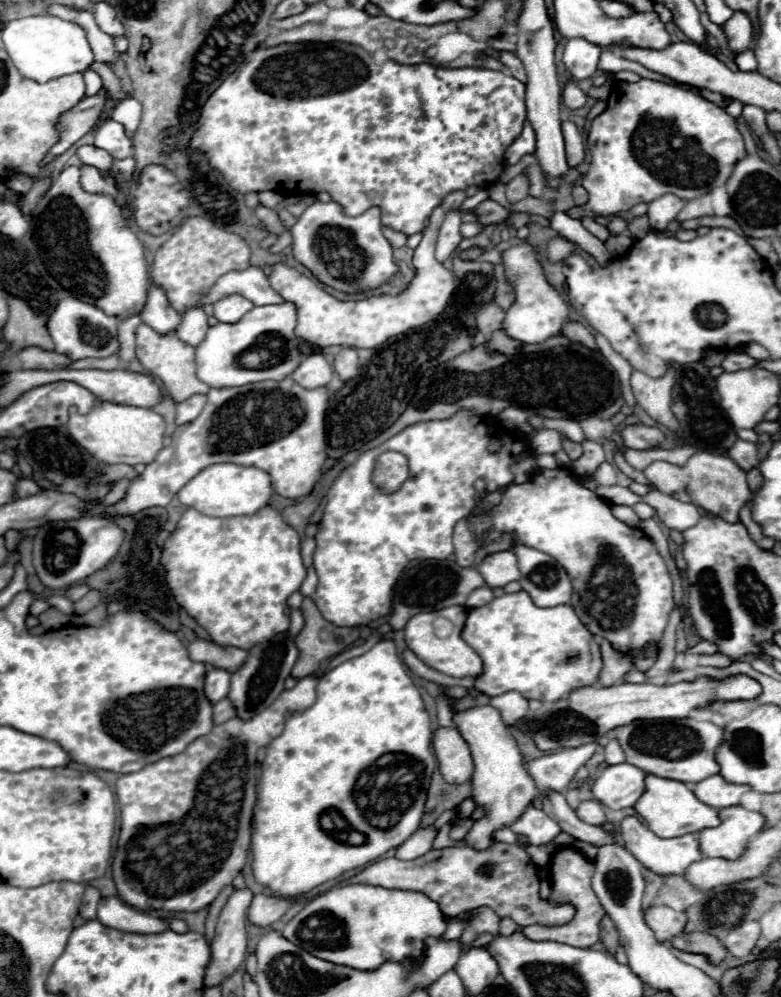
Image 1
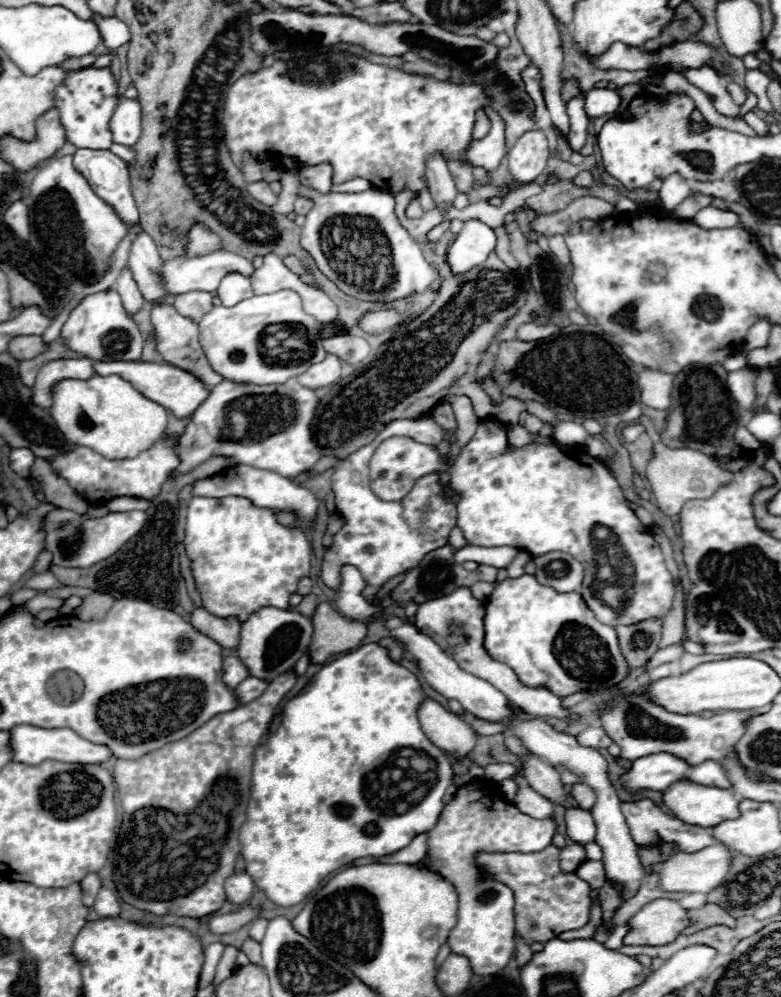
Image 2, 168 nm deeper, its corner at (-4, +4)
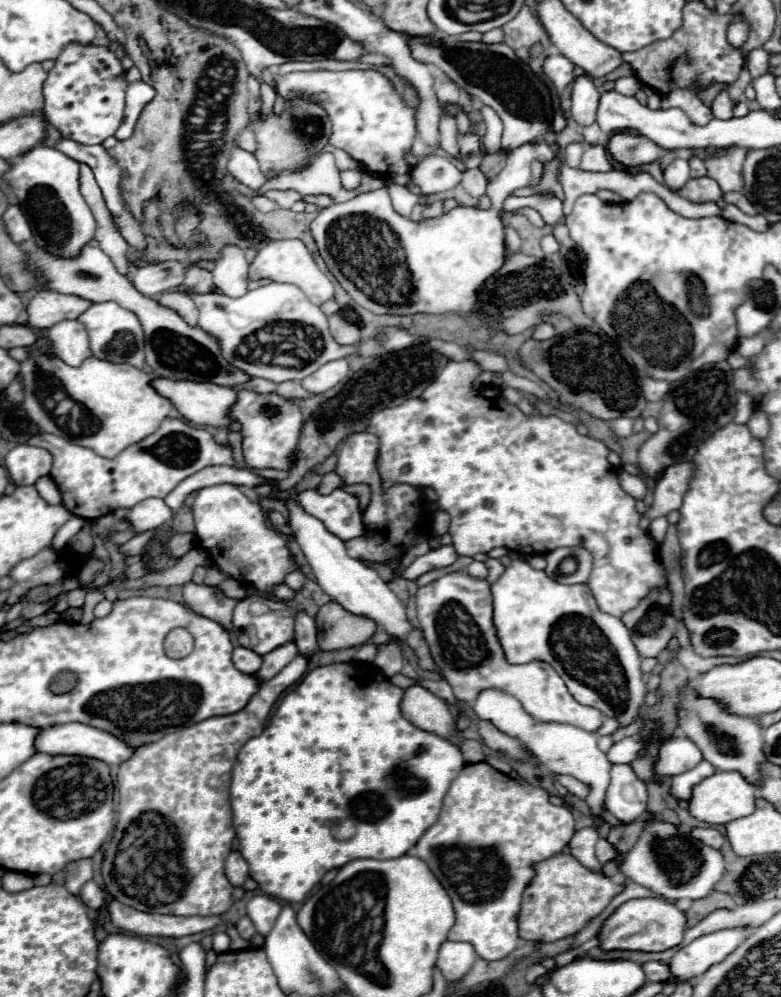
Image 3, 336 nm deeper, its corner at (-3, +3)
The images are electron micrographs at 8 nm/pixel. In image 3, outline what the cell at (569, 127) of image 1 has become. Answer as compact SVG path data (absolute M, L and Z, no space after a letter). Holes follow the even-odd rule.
M581 75L573 83L573 95L571 95L571 117L579 125L591 125L595 123L595 111L599 105L599 89L593 85L593 79L587 75Z

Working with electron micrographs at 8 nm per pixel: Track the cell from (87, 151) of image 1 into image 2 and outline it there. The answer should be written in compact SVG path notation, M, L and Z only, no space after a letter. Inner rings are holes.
M80 68L68 74L64 84L56 88L56 108L60 110L60 120L66 128L68 140L76 148L90 150L108 150L112 146L112 134L108 132L108 122L118 104L118 86L110 70Z

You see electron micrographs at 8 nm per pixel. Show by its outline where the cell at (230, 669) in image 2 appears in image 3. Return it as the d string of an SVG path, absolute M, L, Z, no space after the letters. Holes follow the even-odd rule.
M235 647L235 651L233 651L233 663L243 673L257 673L259 667L261 667L261 663L263 663L263 657L259 653L255 653L253 649Z

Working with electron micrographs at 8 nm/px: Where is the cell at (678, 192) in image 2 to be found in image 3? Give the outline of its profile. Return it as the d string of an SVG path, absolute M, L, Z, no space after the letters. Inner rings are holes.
M677 157L675 161L669 163L669 167L665 169L665 185L673 191L681 189L687 181L691 179L689 175L689 161L687 159L681 159Z

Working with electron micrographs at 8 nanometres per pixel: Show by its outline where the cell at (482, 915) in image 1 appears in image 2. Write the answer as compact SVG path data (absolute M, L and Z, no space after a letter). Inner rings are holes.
M494 782L466 784L442 810L438 824L430 830L428 862L448 878L458 892L458 924L448 936L454 954L470 960L478 976L498 974L514 956L514 896L512 890L494 880L482 880L482 870L474 862L478 850L488 852L538 852L556 834L554 820L536 820L508 804Z

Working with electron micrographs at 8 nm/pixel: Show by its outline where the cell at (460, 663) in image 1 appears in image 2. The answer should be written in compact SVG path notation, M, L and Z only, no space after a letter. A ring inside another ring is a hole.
M458 588L456 592L452 592L452 596L442 596L440 600L428 600L428 604L420 604L418 612L414 616L414 626L422 634L436 640L436 644L440 644L440 648L444 648L444 652L448 652L458 662L458 666L462 670L496 686L524 714L528 714L528 716L558 716L558 718L564 716L564 708L560 706L558 696L554 696L548 690L534 690L534 688L522 686L510 666L496 662L486 654L486 650L482 646L482 640L484 640L482 618L484 618L484 604L480 600L476 600L468 588Z

